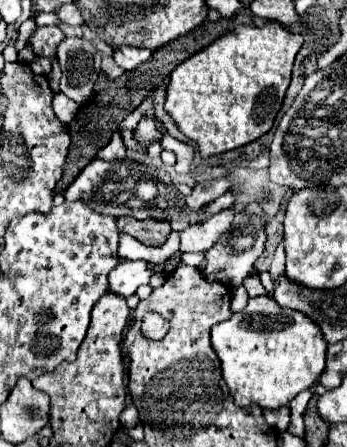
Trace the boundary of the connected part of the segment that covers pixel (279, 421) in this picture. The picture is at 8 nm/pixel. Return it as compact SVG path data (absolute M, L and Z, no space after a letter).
M281 406L277 410L265 410L263 418L265 418L265 422L271 428L275 428L275 430L287 430L289 428L289 414L291 414L289 406Z

